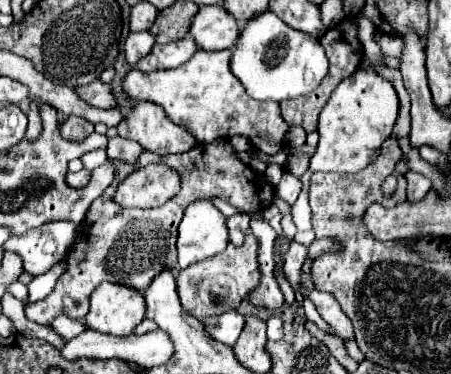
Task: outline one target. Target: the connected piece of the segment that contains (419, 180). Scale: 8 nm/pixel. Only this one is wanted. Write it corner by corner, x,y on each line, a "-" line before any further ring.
409,171
405,177
407,180
407,201
411,203
420,201
432,188
431,181
419,173

